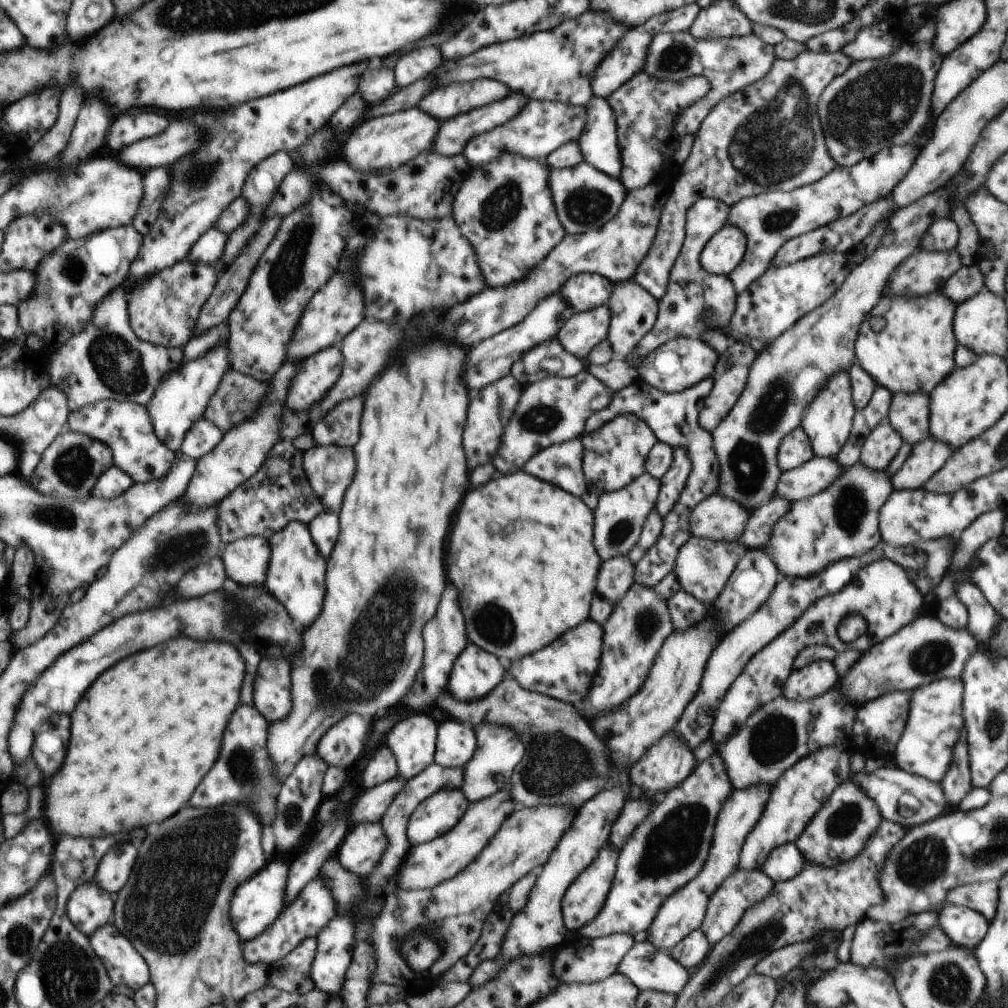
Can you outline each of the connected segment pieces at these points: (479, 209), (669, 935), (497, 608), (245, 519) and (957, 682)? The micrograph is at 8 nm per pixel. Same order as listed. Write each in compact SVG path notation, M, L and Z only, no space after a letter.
M504 150L492 162L474 168L454 200L454 220L474 244L482 274L492 288L520 280L567 234L554 206L549 168L545 159L527 159Z
M762 784L762 788L750 788L748 792L736 792L726 799L722 812L718 814L716 828L714 828L714 840L709 848L706 862L700 872L679 888L673 895L670 895L658 909L650 928L647 930L647 940L657 949L664 952L671 952L680 940L688 936L693 930L700 929L707 912L707 905L711 897L719 887L737 870L739 854L748 832L754 828L758 818L762 816L764 804L768 800L770 788Z
M524 472L502 476L464 496L448 546L448 578L466 592L462 612L469 642L502 660L518 660L588 620L602 559L594 548L594 515L580 497Z
M282 440L274 448L274 454L276 462L270 454L268 462L263 464L262 472L254 476L250 484L241 484L236 491L219 502L219 529L224 545L249 536L261 536L268 540L289 522L300 521L308 524L324 510L305 475L303 452L293 445L293 440Z
M944 677L911 691L907 723L892 756L899 769L941 784L965 730L963 690L961 677Z

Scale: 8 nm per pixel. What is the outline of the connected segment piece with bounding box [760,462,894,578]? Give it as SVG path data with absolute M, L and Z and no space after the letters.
M858 462L846 468L840 479L826 490L801 501L792 501L789 509L773 524L772 532L762 552L774 561L781 576L808 578L823 571L829 564L857 557L882 542L879 531L879 512L894 490L887 478L887 470L873 472Z

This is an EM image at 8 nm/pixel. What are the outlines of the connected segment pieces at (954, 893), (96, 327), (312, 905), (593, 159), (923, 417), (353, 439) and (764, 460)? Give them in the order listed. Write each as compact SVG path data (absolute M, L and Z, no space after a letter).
M997 881L973 882L963 885L949 892L946 904L971 908L991 922L998 906L998 887Z
M124 286L117 287L110 295L107 294L103 302L95 309L93 320L85 327L85 330L80 335L70 337L70 340L54 351L49 362L50 386L56 387L66 395L70 413L103 400L128 401L147 407L164 376L171 370L178 369L184 359L189 361L200 359L208 354L208 351L229 341L230 329L226 320L213 326L209 331L193 336L183 348L161 347L145 343L137 337L130 326L127 299Z
M320 878L311 880L289 904L280 916L256 939L243 943L244 957L248 964L264 963L266 966L277 963L292 952L303 940L317 937L318 933L337 916L336 905L329 888Z
M592 98L586 110L587 121L577 142L583 160L607 175L619 179L623 166L612 107L604 98Z
M920 393L893 395L888 421L904 442L911 446L931 436L928 397Z
M364 394L335 404L314 426L315 444L337 447L354 446L360 438L360 416Z
M938 190L934 194L926 196L906 208L900 208L887 222L887 229L882 235L880 244L859 264L852 268L846 277L845 283L830 297L828 302L820 305L818 310L813 310L804 316L794 328L784 332L778 340L773 340L754 360L749 368L748 378L744 390L738 397L736 404L722 419L722 422L711 432L715 453L719 460L719 490L721 495L738 501L750 512L767 503L775 494L781 468L777 463L777 454L782 439L789 435L795 428L802 424L804 411L815 399L815 396L826 388L829 380L838 373L848 371L855 362L855 344L859 337L860 324L864 322L870 310L878 304L882 288L885 289L890 275L901 262L908 258L912 252L920 250L918 242L926 232L926 228L932 224L934 218L942 218L950 214L950 206L944 198L944 192Z

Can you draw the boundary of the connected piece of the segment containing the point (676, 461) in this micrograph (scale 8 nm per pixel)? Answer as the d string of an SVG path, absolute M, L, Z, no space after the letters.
M673 449L674 458L669 471L661 478L661 487L655 504L658 514L664 518L676 504L684 490L692 465L684 449Z

